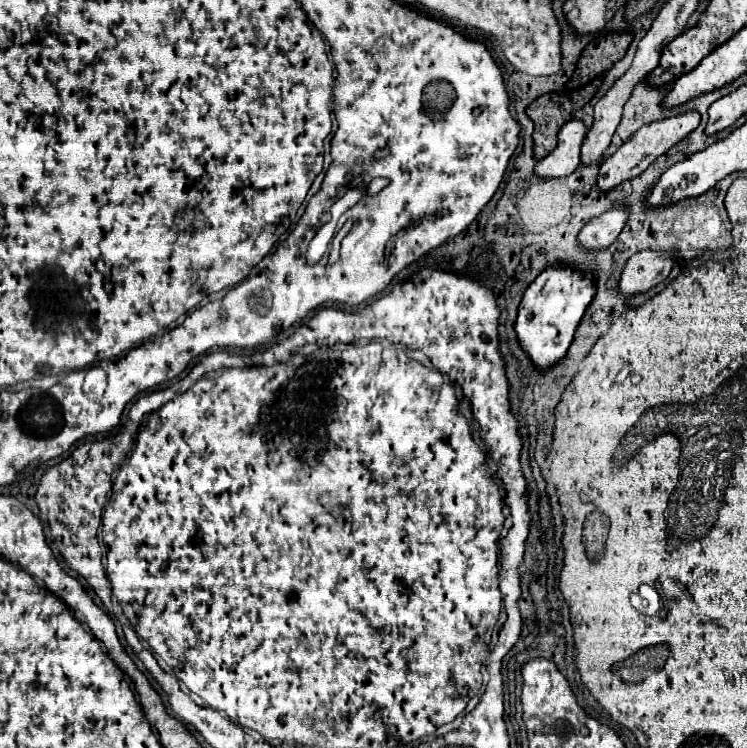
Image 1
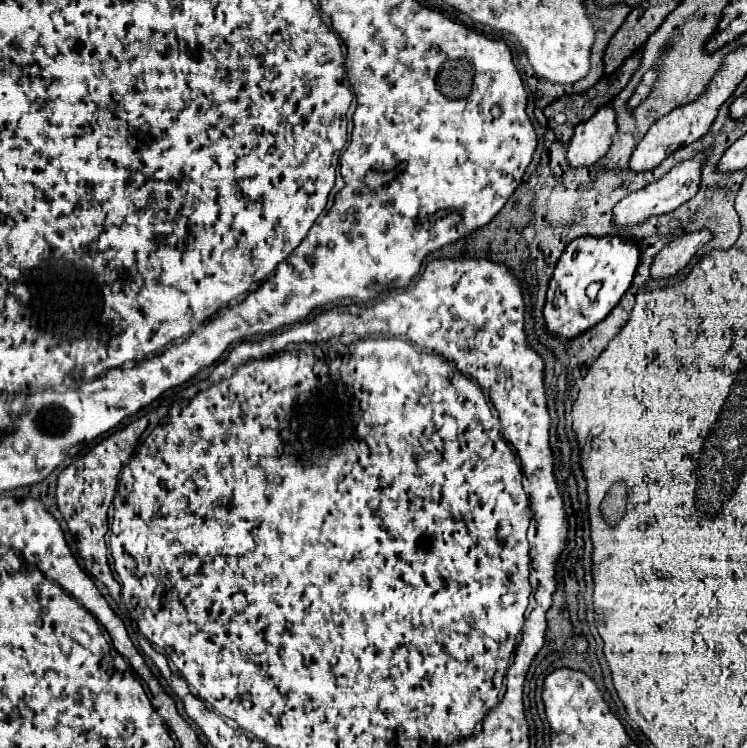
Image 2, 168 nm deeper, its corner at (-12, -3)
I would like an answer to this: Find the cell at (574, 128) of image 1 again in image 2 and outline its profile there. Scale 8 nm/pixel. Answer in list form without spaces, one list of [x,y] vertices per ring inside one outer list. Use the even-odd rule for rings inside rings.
[[[604,105],[592,119],[580,123],[574,129],[574,137],[568,145],[568,161],[572,167],[590,167],[612,145],[612,135],[616,135],[616,113],[612,105]]]

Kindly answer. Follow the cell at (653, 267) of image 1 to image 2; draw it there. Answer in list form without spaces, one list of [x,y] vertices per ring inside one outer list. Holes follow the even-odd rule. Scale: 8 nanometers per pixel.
[[[708,229],[694,231],[688,235],[680,235],[680,239],[674,239],[668,243],[654,259],[652,263],[652,277],[654,279],[664,279],[676,275],[680,269],[684,269],[690,259],[696,255],[696,251],[706,245],[712,239],[712,233]]]

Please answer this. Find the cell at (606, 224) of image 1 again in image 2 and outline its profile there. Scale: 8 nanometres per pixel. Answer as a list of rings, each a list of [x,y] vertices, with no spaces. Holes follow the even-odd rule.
[[[698,153],[692,159],[686,159],[682,163],[678,163],[676,167],[672,167],[664,177],[660,177],[656,183],[650,183],[646,187],[642,187],[640,191],[634,191],[630,195],[626,195],[616,207],[614,207],[614,223],[620,227],[626,225],[636,225],[648,217],[654,215],[662,215],[662,213],[670,213],[676,207],[680,207],[682,203],[686,203],[688,199],[692,199],[700,187],[700,175],[702,175],[702,165],[706,161],[706,153]]]

